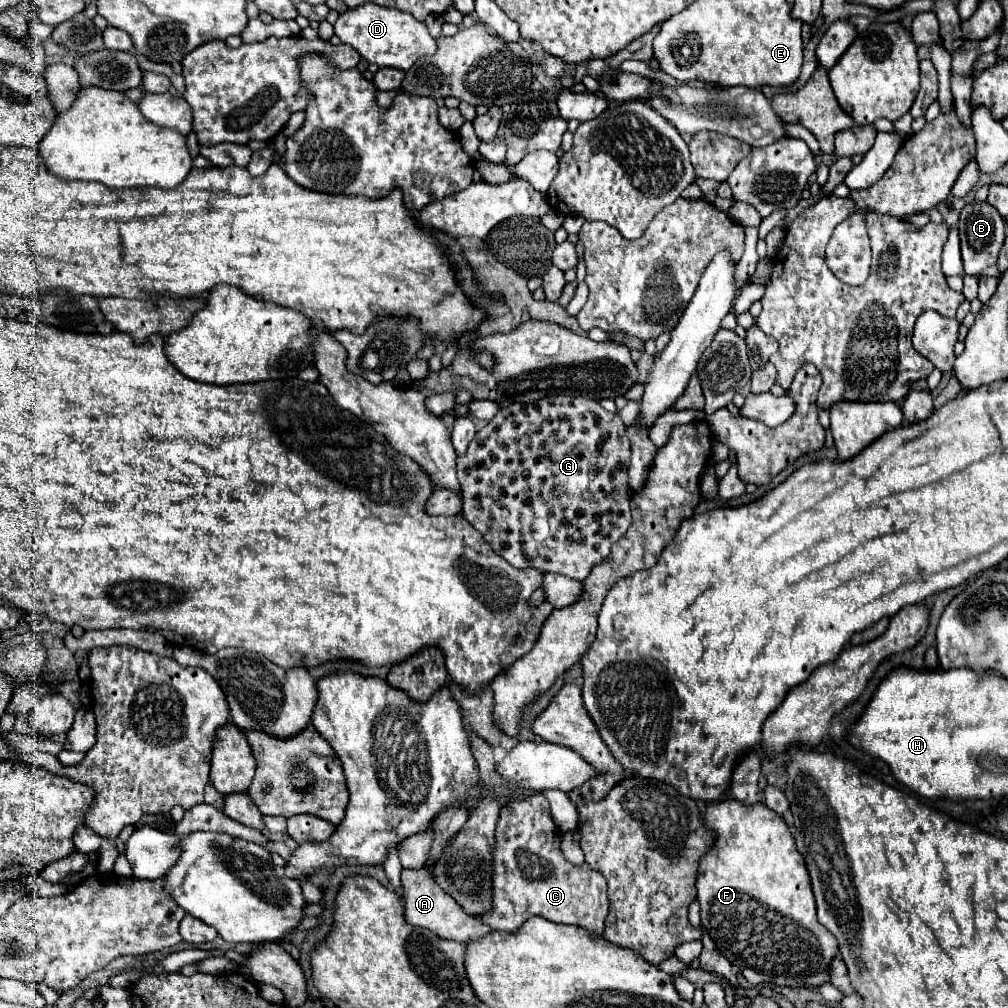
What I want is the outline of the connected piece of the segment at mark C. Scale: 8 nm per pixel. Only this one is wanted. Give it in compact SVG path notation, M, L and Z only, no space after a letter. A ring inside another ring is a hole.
M532 794L522 802L508 802L502 806L500 820L496 826L496 846L492 850L492 910L482 914L478 920L492 930L514 932L528 918L542 916L556 924L574 924L592 934L604 932L604 920L608 914L606 880L594 870L584 866L572 866L560 850L560 830L550 816L550 804L542 794Z

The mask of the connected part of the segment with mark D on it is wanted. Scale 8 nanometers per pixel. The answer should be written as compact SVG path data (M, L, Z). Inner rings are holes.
M362 4L358 8L346 10L334 24L336 36L350 44L366 62L376 64L380 68L398 68L408 70L416 58L424 54L432 54L436 50L436 40L428 34L426 26L416 20L412 14L404 14L392 8L380 8L376 4Z

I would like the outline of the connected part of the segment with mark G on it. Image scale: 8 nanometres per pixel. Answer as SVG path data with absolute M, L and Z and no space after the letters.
M548 396L536 402L520 404L514 402L498 410L498 414L476 432L474 440L470 442L464 456L458 456L458 482L464 498L462 514L466 520L478 528L490 548L510 562L514 568L536 568L540 572L562 574L572 580L584 580L592 566L598 564L602 558L608 556L610 546L628 530L630 526L630 504L628 504L628 464L630 464L630 442L624 432L624 422L618 414L606 412L598 402L588 398L570 398L570 396Z

